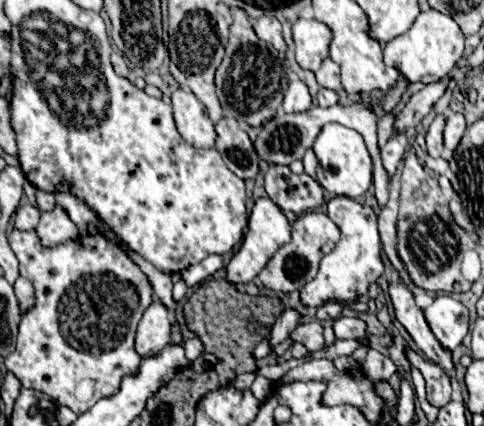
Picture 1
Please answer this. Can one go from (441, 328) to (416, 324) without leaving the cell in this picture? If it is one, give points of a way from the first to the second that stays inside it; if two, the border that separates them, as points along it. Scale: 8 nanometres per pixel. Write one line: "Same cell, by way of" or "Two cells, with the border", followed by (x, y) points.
Two cells, with the border (423, 311), (432, 334), (436, 336), (438, 342), (446, 350), (451, 351)

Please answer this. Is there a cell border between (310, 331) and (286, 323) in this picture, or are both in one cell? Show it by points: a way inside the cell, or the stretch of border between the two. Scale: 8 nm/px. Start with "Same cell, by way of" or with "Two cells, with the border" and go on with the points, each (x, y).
Two cells, with the border (290, 337), (292, 335), (292, 332), (301, 324), (301, 321), (304, 319)

